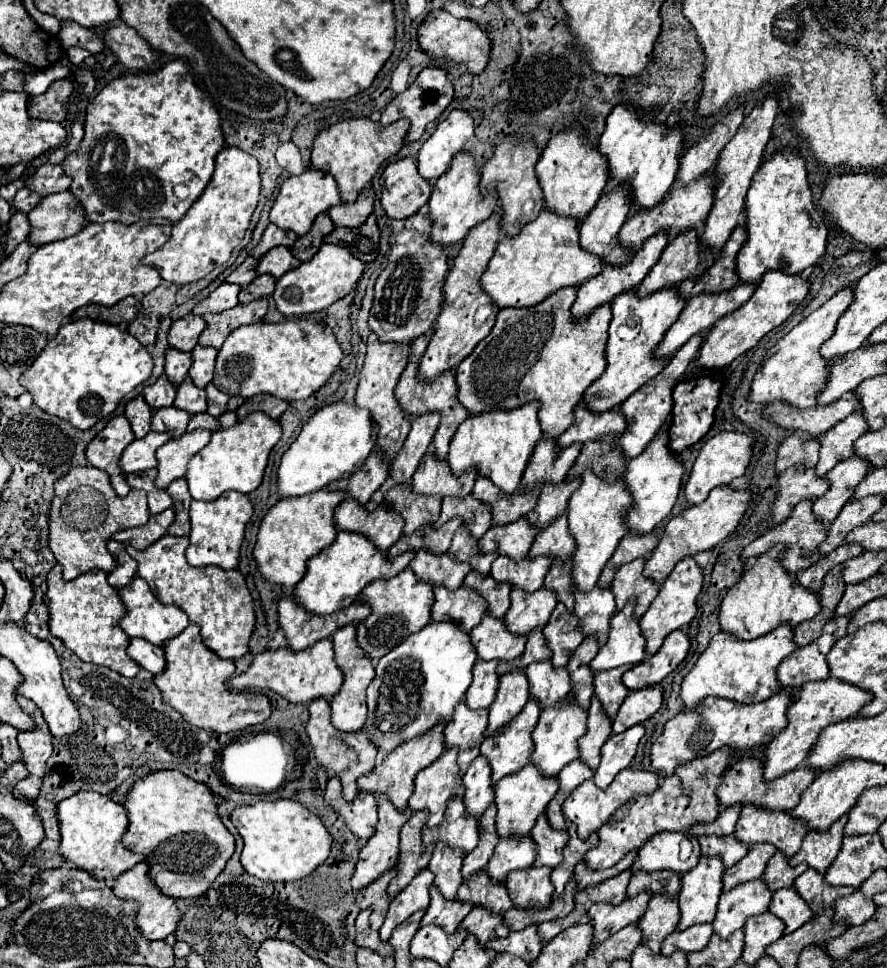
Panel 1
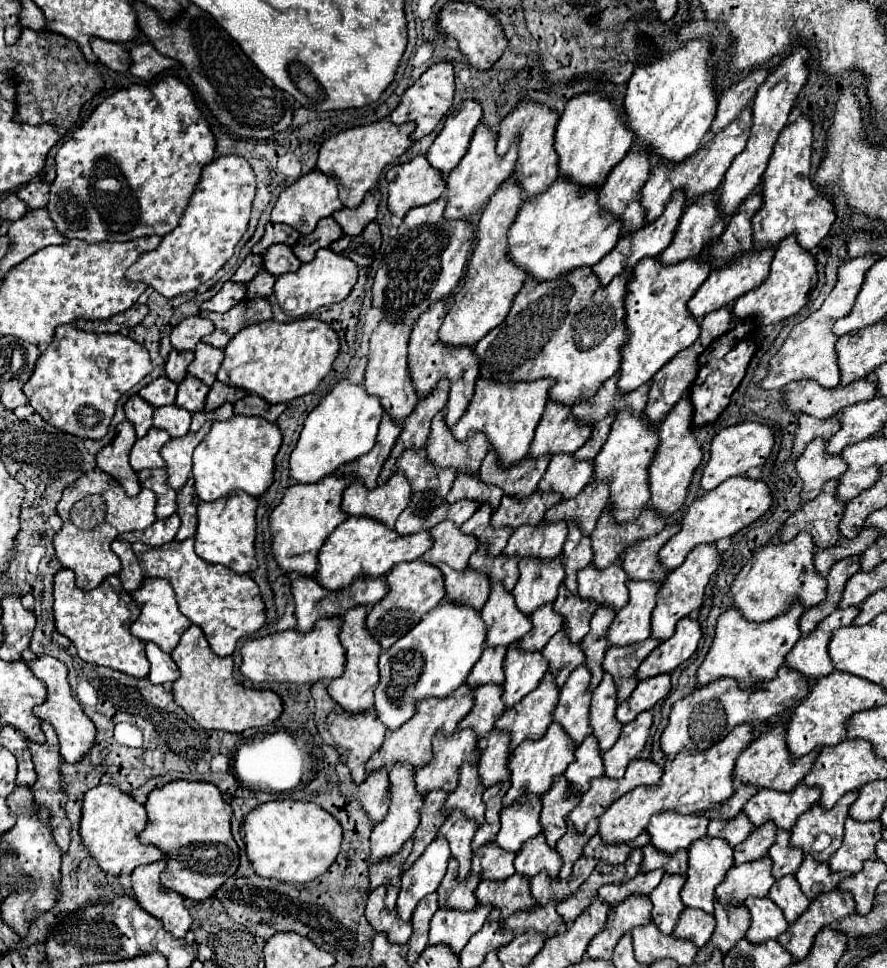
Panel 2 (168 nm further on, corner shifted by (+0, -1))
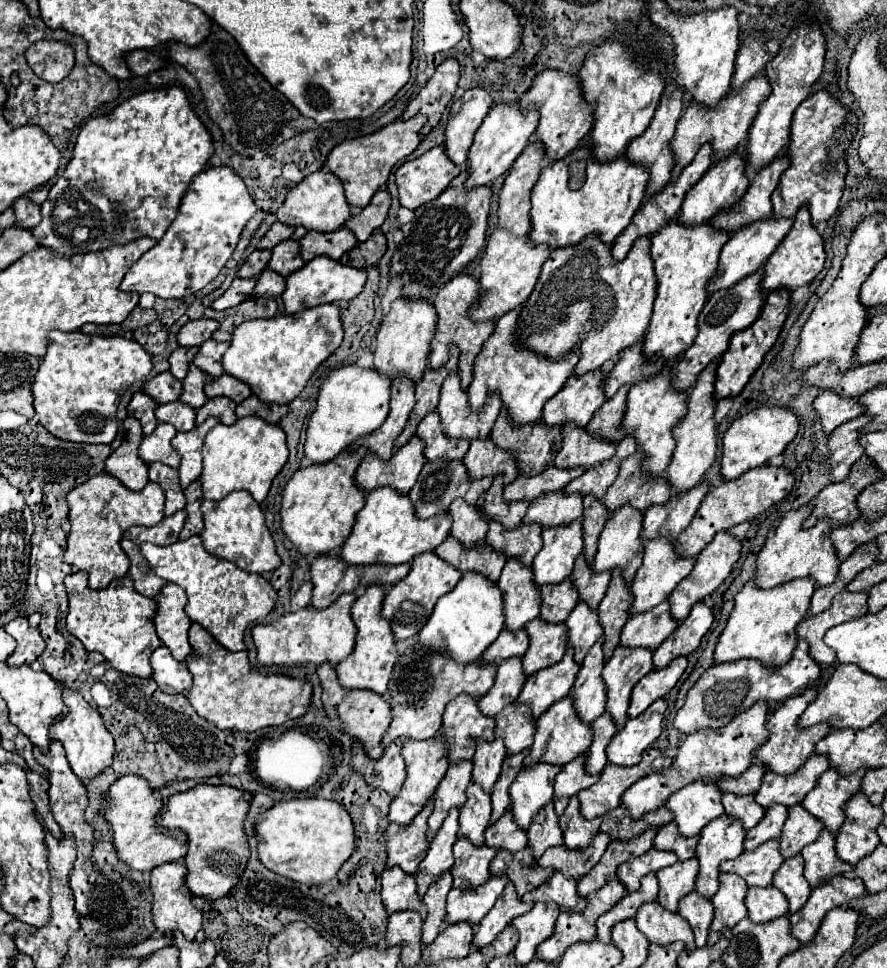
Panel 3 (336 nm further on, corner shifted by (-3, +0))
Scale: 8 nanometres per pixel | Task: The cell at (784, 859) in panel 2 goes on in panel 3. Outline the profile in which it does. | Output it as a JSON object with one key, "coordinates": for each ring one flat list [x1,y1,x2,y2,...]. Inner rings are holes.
{"coordinates":[[796,804,790,808,790,814,784,822,782,836,780,836,780,852,784,858,790,858,794,854,800,854,806,844,812,844,824,824,820,824,818,818,808,814,802,804]]}

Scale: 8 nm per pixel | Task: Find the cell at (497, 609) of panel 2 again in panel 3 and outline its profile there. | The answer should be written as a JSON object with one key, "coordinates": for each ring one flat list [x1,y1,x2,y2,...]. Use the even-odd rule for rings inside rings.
{"coordinates":[[512,558,502,568,498,588,504,596,504,616,508,630,520,630,540,614,540,592,532,584,532,568]]}

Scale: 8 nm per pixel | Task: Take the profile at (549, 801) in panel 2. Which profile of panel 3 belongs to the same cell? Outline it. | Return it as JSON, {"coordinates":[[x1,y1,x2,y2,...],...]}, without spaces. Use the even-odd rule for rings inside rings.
{"coordinates":[[580,754,580,758,574,758,572,762,564,764,562,772,556,776,556,782,554,782,554,806,556,806,558,816,562,816,564,808,568,806,568,800,574,794,578,794,582,788,592,786,600,778,600,774,588,774,584,770,584,758,586,758,586,754]]}

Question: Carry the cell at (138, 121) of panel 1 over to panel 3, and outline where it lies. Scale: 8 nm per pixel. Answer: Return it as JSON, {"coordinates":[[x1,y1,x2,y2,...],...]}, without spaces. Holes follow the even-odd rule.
{"coordinates":[[172,86,172,88,162,88,162,90,150,90,150,92,142,92,142,94,136,94,132,96,130,100,122,102,118,108,114,108,110,112,110,116,98,116,98,118,92,118,88,120,78,138,76,138,76,146,74,146,74,154,72,154,72,160,68,162,62,178,58,178,58,182,50,188,50,194,48,194,48,200,42,204,42,222,32,228,32,236,36,238,38,246,44,246,44,248,50,248,58,254,64,254,64,256,74,256,74,254,88,254,88,252,100,252,100,250,106,250,106,248,112,248,112,246,120,246,120,244,128,244,136,238,142,238,142,236,150,236,154,240,160,240,164,236,164,232,168,230,168,226,174,222,176,214,178,214,178,206,180,206,180,200,184,196,184,192,188,190,192,178,196,174,200,174,210,156,212,156,214,148,212,148,212,138,206,130,206,126,200,122,200,118,194,114,194,110,190,108,188,104,188,98,186,98,186,92,178,86]]}

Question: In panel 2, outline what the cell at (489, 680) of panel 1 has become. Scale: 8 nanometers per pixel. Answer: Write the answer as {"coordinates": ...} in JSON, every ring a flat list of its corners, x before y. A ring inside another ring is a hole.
{"coordinates":[[485,647,479,663,473,667,473,671,469,673,467,679,467,687,475,689,481,685,501,685,503,683,503,675,501,675,501,663,505,659,507,649,505,647]]}

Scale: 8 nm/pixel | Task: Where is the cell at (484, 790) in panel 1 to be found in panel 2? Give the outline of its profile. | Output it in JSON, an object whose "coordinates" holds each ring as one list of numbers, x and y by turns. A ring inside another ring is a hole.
{"coordinates":[[491,731,491,735,487,735,477,743,477,751,479,751,477,773,483,787,493,787,509,781,509,771,505,771,509,759,505,751,509,751,509,743,505,743,505,735,493,735]]}

